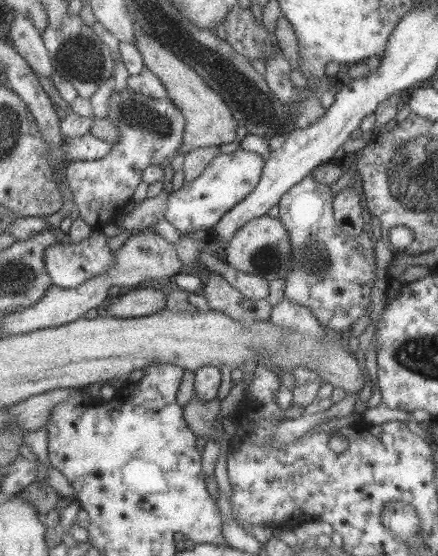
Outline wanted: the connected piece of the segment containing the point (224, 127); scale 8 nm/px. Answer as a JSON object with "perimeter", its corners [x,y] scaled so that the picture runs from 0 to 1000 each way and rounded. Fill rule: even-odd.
{"perimeter":[[[308,49],[308,85],[322,97],[329,121],[336,122],[377,158],[377,174],[386,176],[395,189],[409,196],[420,210],[420,234],[413,250],[413,264],[404,277],[427,275],[432,270],[461,264],[502,263],[509,257],[532,257],[541,219],[532,214],[518,187],[495,171],[463,140],[447,135],[445,128],[395,99],[381,85],[363,81],[358,70],[331,63],[322,52]]]}

